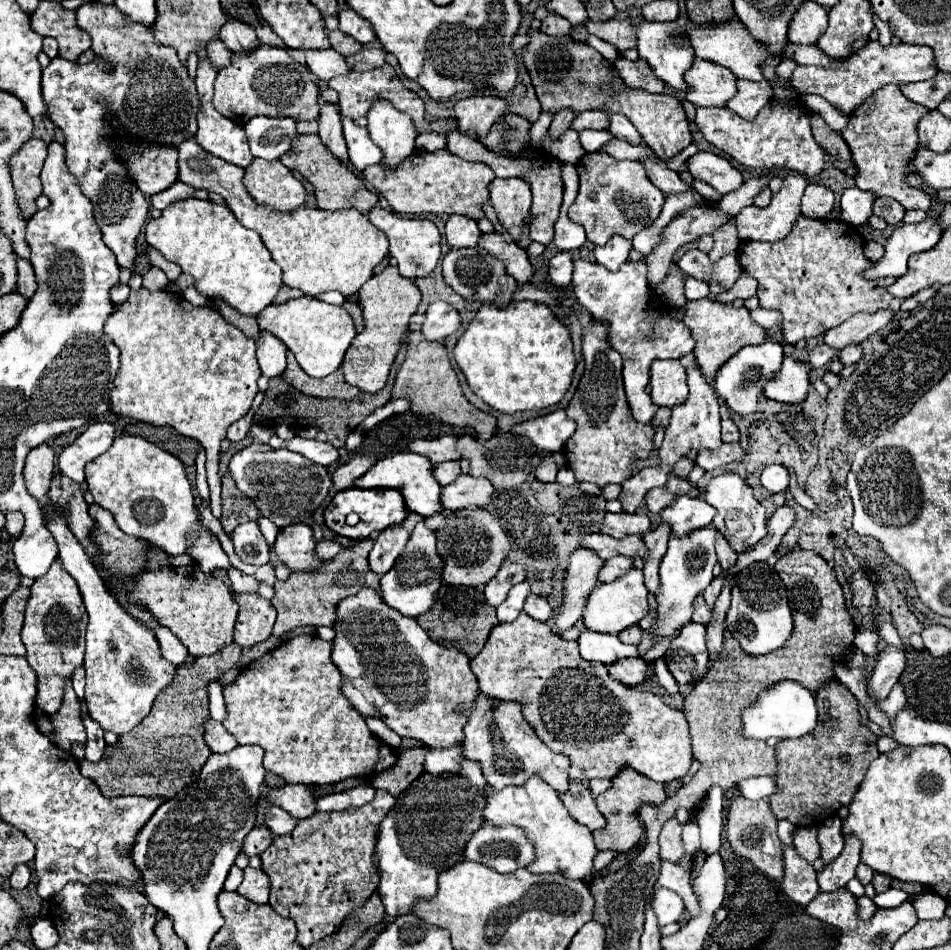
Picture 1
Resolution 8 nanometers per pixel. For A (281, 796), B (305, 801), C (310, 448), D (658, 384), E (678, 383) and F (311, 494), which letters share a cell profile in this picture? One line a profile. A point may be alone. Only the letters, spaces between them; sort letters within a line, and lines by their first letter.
A B
C
D E
F

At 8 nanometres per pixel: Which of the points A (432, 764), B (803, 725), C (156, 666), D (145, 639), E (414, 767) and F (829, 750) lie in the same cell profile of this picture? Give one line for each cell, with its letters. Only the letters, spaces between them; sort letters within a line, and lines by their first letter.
A
B
C D
E
F

